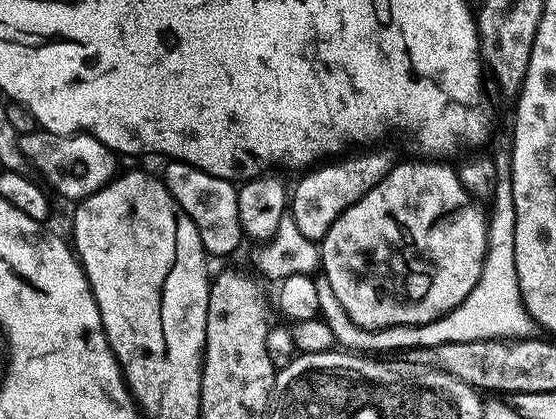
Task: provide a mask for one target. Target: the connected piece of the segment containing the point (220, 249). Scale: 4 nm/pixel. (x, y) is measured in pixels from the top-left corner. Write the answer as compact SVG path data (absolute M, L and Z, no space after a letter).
M168 161L165 164L162 178L166 189L172 194L174 201L178 201L178 205L187 213L190 221L194 221L194 225L198 229L198 237L202 237L202 245L204 246L205 252L212 257L215 257L215 255L234 254L240 247L240 239L243 240L245 238L245 233L240 224L240 218L238 217L237 184L231 179L214 177L210 173L206 173L189 163Z

